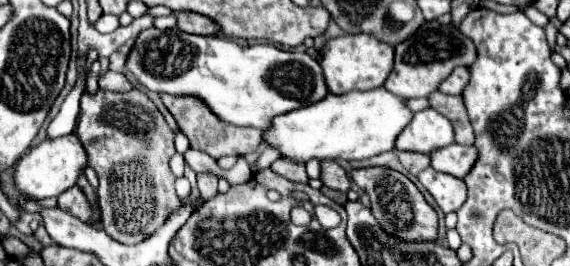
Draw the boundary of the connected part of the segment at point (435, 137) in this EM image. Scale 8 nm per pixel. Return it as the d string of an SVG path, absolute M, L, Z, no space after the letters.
M434 108L416 112L408 128L396 140L396 150L412 150L430 154L438 148L444 148L454 142L454 130L446 116Z

